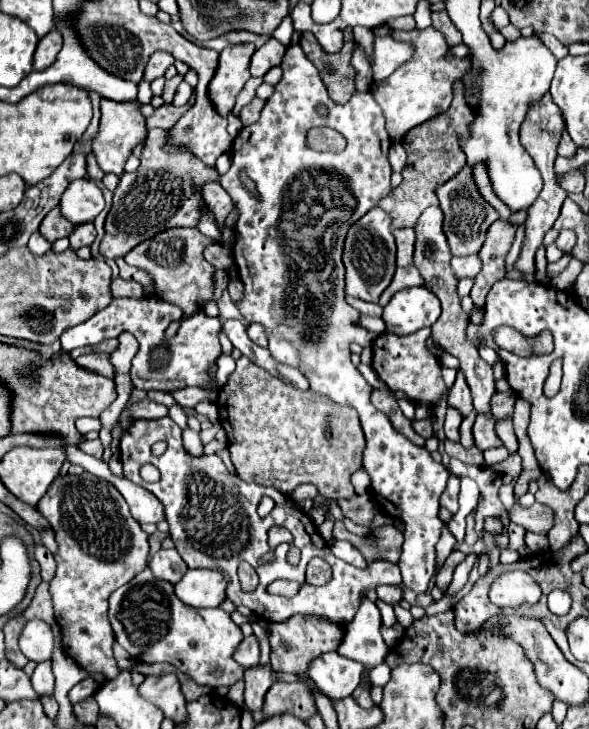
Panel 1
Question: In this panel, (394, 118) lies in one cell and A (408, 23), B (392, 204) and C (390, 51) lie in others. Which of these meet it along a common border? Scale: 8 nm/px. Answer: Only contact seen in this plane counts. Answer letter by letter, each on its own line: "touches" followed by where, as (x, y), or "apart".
A: touches (403, 30)
B: touches (435, 115)
C: touches (405, 62)

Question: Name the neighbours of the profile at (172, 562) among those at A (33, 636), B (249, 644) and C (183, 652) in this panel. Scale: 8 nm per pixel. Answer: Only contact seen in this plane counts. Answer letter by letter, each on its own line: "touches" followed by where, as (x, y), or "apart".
A: apart
B: apart
C: touches (158, 577)

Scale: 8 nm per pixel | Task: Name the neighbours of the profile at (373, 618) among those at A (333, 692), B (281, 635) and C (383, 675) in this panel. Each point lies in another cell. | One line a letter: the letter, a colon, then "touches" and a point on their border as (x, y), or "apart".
A: touches (353, 659)
B: touches (342, 639)
C: touches (377, 665)

